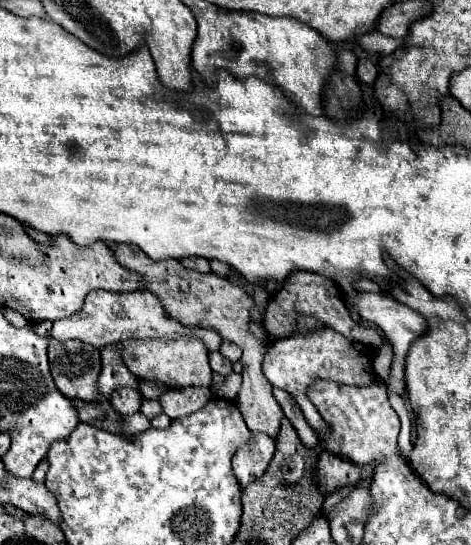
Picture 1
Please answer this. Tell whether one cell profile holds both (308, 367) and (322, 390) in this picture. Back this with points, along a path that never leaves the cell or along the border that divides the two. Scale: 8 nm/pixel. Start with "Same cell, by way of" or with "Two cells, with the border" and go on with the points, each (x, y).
Two cells, with the border (330, 429), (325, 420), (319, 415), (317, 407), (307, 397), (306, 390), (309, 388), (309, 385), (316, 380), (324, 379), (343, 385), (362, 387)

